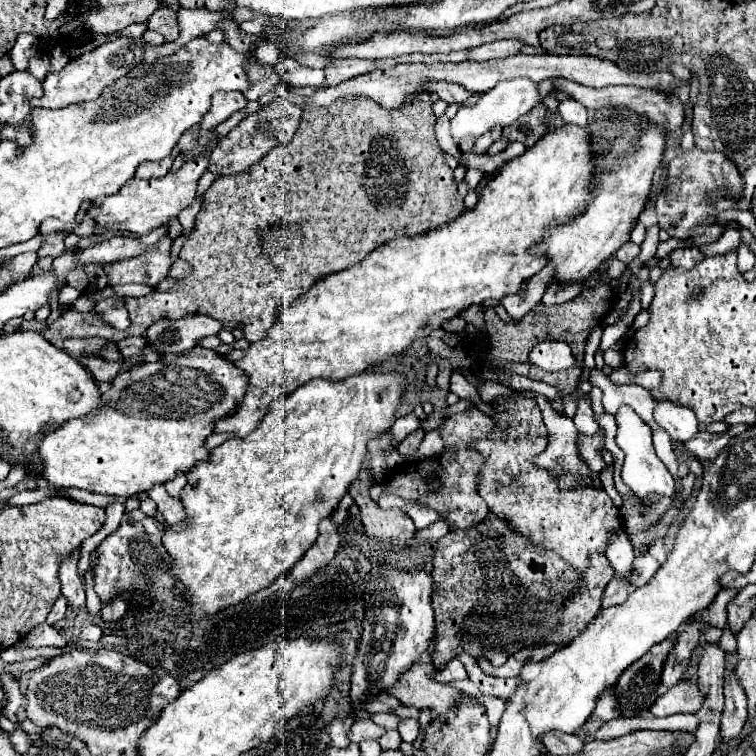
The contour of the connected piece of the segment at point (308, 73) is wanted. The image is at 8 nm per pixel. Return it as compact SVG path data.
M282 55L282 63L278 63L278 67L274 69L280 71L281 77L293 86L318 87L322 86L325 81L323 69L301 66L286 55Z

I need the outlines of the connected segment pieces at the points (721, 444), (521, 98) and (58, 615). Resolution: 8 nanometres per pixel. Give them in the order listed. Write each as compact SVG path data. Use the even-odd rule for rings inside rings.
M734 425L730 427L726 433L708 433L708 431L700 431L698 439L690 439L690 443L684 443L684 447L694 453L702 463L706 461L714 461L718 457L718 453L728 445L730 437L734 437L736 433L740 433L742 429L746 429L748 425Z
M512 79L512 81L502 81L498 83L494 89L486 91L480 95L480 99L474 105L462 105L458 109L458 113L452 117L450 121L450 133L456 145L460 145L464 139L472 137L478 139L480 135L484 135L488 129L500 125L512 125L520 115L528 113L532 107L536 107L538 103L538 85L532 83L530 79Z
M60 597L60 599L54 603L54 607L52 607L46 623L48 623L48 625L56 625L56 623L64 617L64 613L66 613L66 599Z

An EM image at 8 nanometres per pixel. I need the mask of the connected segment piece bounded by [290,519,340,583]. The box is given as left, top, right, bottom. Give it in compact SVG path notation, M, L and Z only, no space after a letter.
M324 519L320 523L320 535L314 541L314 545L306 551L306 555L302 557L302 561L290 571L294 581L306 581L312 575L316 575L324 565L328 565L340 545L340 533L338 527L332 523L332 519Z

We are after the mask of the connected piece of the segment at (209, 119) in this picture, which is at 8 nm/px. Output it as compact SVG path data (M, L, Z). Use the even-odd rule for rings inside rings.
M218 93L214 95L214 103L210 107L210 111L204 115L200 127L202 129L210 129L216 127L220 123L224 123L232 113L244 109L248 105L248 99L242 93Z

